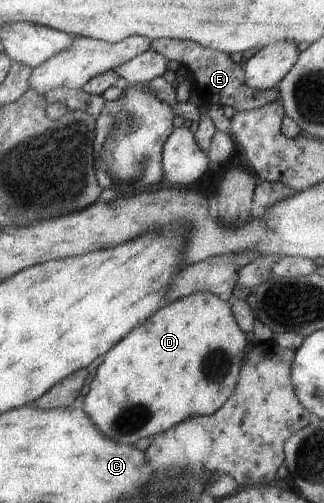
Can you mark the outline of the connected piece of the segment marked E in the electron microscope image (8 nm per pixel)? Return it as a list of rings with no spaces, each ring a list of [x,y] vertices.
[[[172,38],[153,39],[150,50],[162,54],[168,61],[178,61],[182,66],[188,68],[193,73],[195,88],[201,97],[206,100],[205,104],[219,104],[223,108],[231,106],[238,113],[261,108],[268,102],[282,103],[278,85],[267,90],[252,90],[244,82],[242,64],[233,62],[226,52],[201,46],[196,42],[190,42],[190,40],[172,40]]]

